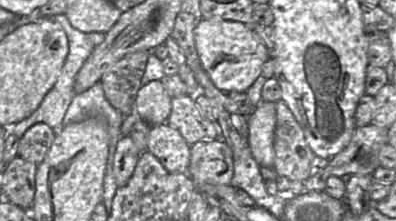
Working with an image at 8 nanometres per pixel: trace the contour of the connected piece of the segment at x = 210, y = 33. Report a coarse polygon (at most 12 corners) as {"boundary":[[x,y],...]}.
{"boundary":[[202,19],[194,40],[221,91],[247,92],[268,48],[250,26]]}

